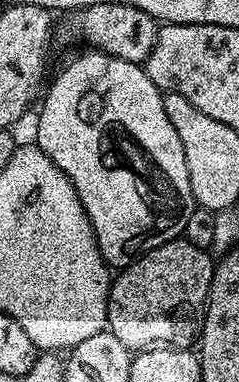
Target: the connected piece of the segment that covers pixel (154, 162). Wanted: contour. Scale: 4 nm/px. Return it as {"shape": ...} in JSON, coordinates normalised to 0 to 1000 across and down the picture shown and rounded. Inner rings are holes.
{"shape":[[[368,126],[356,134],[356,141],[293,154],[238,188],[234,207],[218,217],[209,217],[213,212],[197,217],[197,225],[205,223],[201,238],[192,238],[192,225],[180,238],[180,246],[188,243],[184,270],[172,272],[167,301],[151,309],[142,377],[163,393],[192,398],[192,408],[209,408],[209,419],[226,419],[226,429],[243,429],[243,440],[259,440],[259,450],[293,471],[293,482],[310,487],[310,503],[326,508],[326,524],[343,529],[343,545],[368,560],[377,586],[393,597],[410,660],[435,673],[439,686],[452,688],[456,699],[515,702],[569,683],[586,668],[699,634],[741,631],[766,615],[778,576],[795,576],[795,555],[812,547],[812,521],[795,492],[795,450],[778,440],[778,398],[762,387],[762,366],[745,366],[745,346],[728,346],[728,325],[711,325],[711,304],[695,304],[686,246],[644,220],[644,209],[628,209],[628,199],[607,188],[598,170],[481,152],[397,126]]]}

